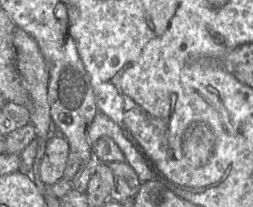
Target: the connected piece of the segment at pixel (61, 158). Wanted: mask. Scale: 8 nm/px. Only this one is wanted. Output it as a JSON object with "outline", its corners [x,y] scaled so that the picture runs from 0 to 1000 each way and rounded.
{"outline":[[[213,643],[190,667],[154,807],[158,865],[182,903],[249,865],[273,734],[273,691],[241,647]]]}

